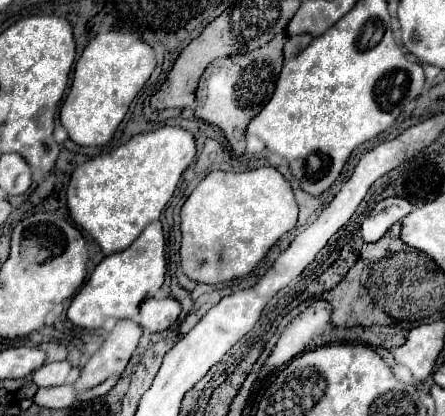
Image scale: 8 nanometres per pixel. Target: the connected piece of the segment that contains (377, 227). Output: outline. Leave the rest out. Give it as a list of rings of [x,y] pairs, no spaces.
[[[389,197],[383,199],[375,205],[377,209],[373,209],[361,225],[361,233],[363,233],[363,241],[365,243],[375,243],[379,237],[383,237],[383,233],[387,233],[387,229],[401,221],[413,207],[407,199],[403,197]]]

